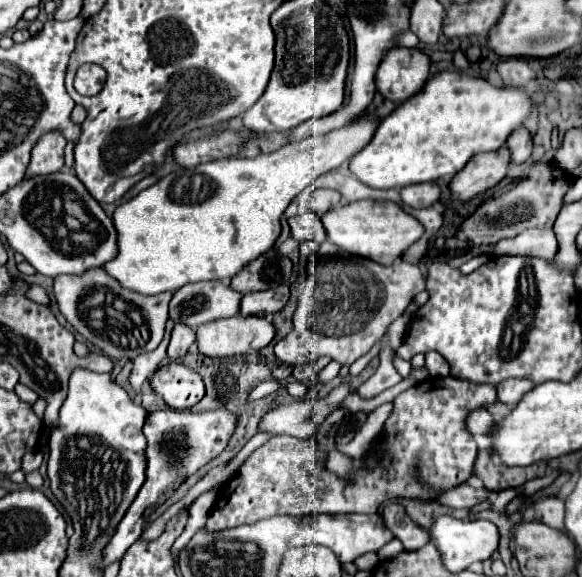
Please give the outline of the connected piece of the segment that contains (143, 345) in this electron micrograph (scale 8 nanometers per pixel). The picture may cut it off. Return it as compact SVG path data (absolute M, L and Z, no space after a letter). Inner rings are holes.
M91 268L79 276L61 274L53 280L53 294L67 322L101 354L109 358L137 358L143 352L155 350L163 340L165 322L169 318L169 300L173 294L141 296L125 290L115 278L109 278L101 268Z

